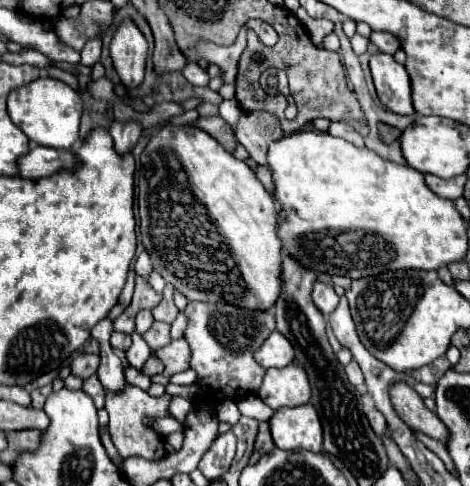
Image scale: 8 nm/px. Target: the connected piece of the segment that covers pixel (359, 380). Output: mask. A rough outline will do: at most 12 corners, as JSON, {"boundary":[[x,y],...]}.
{"boundary":[[356,361],[344,367],[352,386],[364,384],[364,376]]}

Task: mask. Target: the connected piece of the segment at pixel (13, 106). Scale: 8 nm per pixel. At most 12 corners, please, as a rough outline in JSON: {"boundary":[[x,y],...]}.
{"boundary":[[40,76],[8,94],[8,114],[32,144],[70,150],[82,100]]}

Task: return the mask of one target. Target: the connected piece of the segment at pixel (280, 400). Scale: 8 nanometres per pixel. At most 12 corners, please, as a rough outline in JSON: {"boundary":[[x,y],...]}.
{"boundary":[[298,364],[266,370],[256,392],[270,408],[310,400]]}

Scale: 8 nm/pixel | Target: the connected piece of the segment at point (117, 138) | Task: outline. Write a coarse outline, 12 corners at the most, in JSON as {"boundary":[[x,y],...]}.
{"boundary":[[114,120],[110,136],[120,154],[136,146],[142,124]]}

